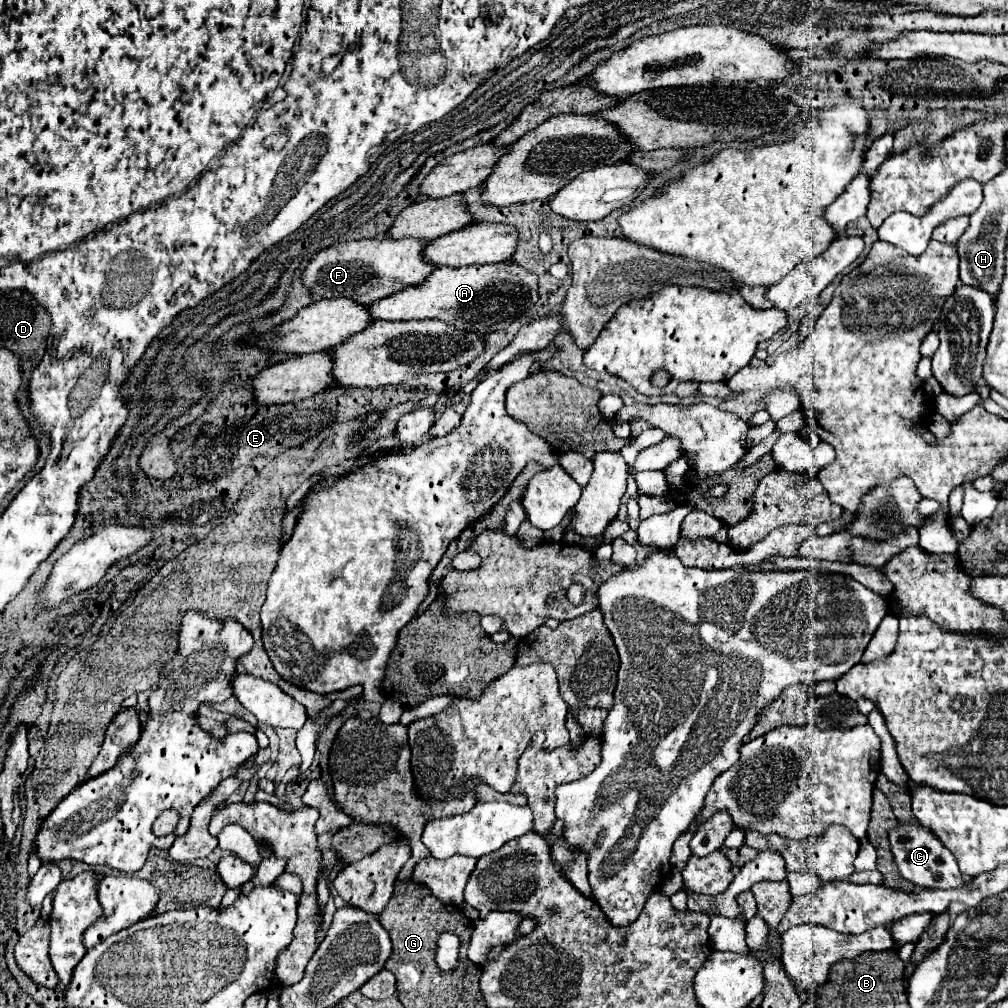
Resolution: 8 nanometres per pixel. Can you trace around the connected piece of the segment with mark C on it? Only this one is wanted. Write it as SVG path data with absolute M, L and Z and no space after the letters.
M898 826L898 830L890 832L890 848L894 854L894 860L898 864L900 876L910 880L916 886L922 888L962 888L966 880L962 880L962 874L958 870L956 858L944 844L926 828L922 826Z

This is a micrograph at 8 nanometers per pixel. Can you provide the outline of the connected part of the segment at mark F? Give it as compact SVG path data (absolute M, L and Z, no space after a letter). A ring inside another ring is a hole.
M372 238L372 240L354 240L334 244L326 250L320 250L304 272L304 284L312 290L312 298L350 298L364 306L374 304L376 300L400 292L400 288L420 286L436 270L434 264L424 260L426 242L418 238Z

